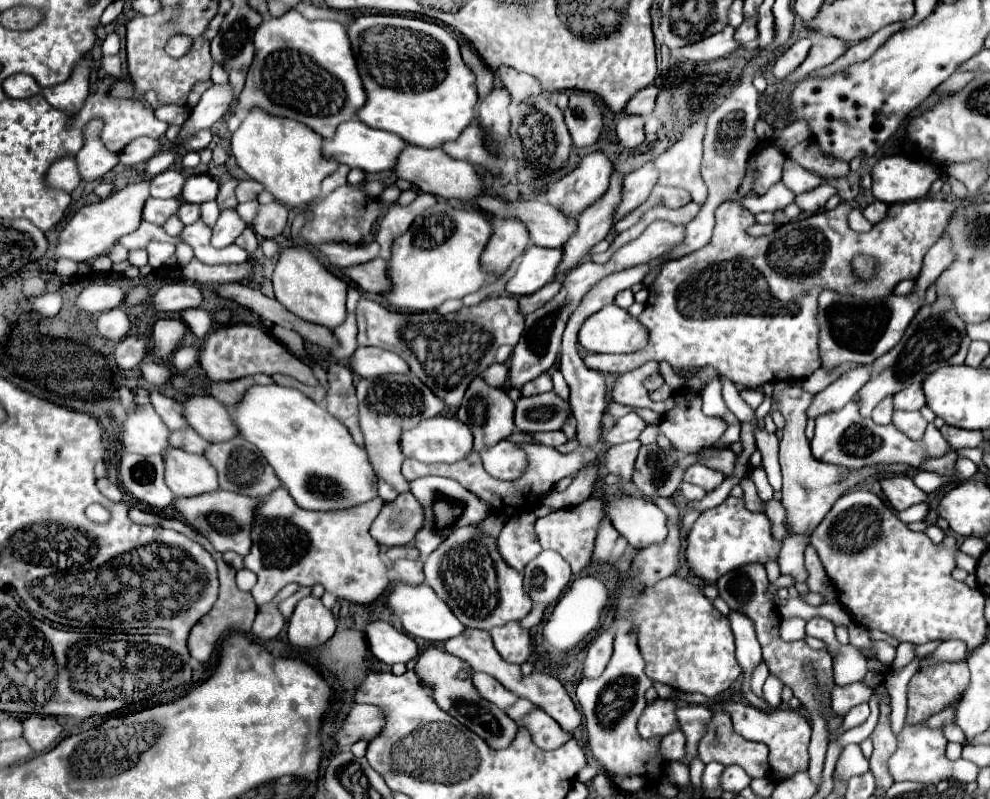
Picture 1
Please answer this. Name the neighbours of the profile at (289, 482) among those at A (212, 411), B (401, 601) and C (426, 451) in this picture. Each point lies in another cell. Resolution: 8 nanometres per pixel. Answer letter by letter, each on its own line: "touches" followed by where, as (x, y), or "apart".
A: touches (232, 421)
B: apart
C: apart

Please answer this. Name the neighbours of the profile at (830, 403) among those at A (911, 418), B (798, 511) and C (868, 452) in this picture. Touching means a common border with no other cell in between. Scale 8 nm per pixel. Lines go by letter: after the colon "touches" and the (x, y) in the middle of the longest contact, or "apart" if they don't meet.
A: apart
B: touches (810, 405)
C: touches (834, 410)

